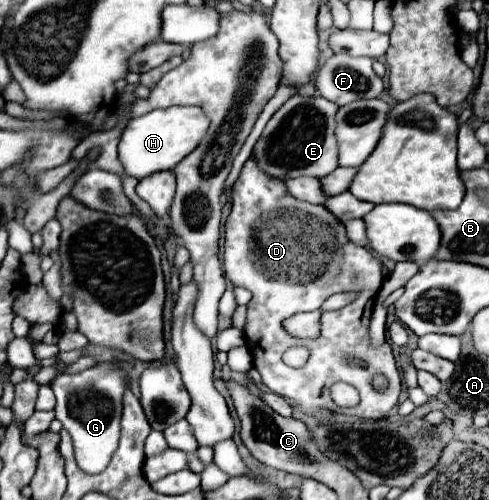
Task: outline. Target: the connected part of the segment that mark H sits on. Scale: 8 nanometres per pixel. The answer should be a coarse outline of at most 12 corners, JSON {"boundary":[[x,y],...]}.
{"boundary":[[199,106],[133,118],[119,142],[125,174],[173,170],[211,122]]}

